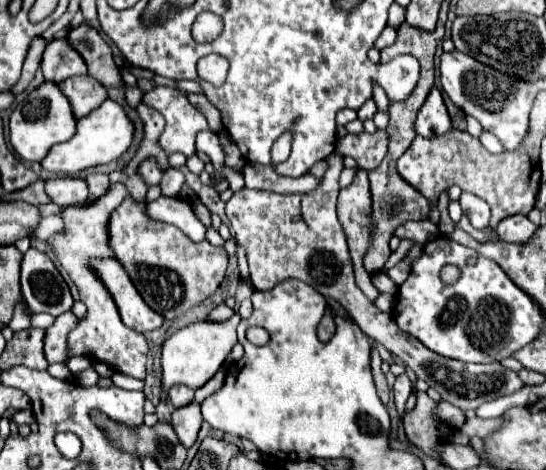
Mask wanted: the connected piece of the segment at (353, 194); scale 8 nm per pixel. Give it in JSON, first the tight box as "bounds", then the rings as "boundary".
{"bounds":[337,169,379,301],"boundary":[[[357,169],[353,183],[347,189],[341,189],[341,193],[339,193],[337,213],[339,213],[339,221],[345,229],[349,251],[353,257],[356,283],[371,301],[375,301],[379,291],[373,287],[371,275],[363,267],[363,255],[365,255],[369,241],[371,241],[369,203],[371,203],[371,193],[369,193],[367,171]]]}

